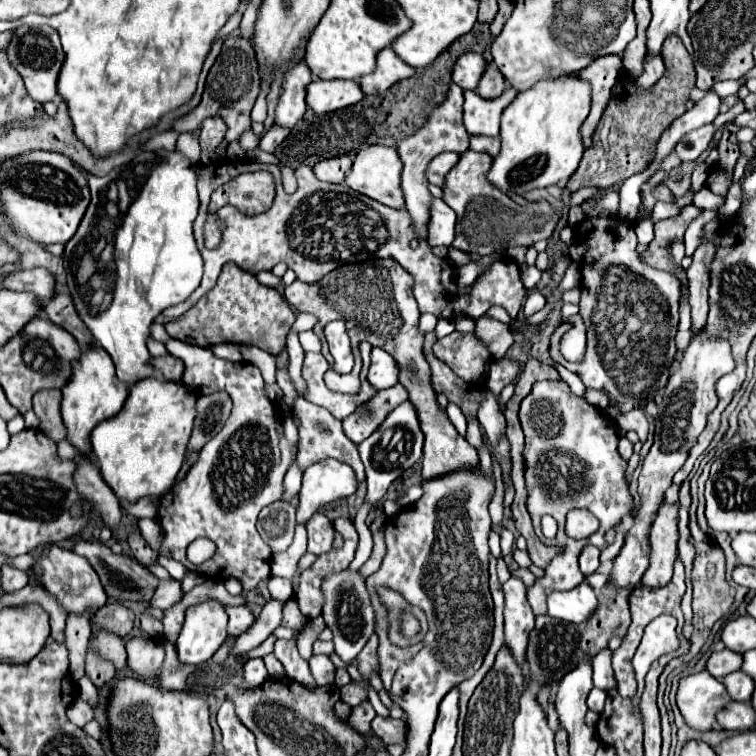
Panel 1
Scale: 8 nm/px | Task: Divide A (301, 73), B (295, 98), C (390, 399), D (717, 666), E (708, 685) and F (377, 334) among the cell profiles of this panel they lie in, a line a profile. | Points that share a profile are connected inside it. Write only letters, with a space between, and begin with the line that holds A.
A B
C
D
E
F

